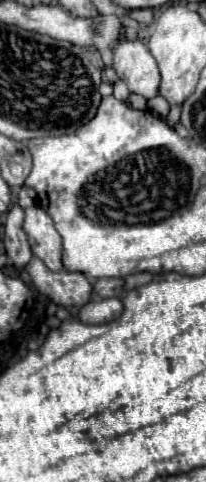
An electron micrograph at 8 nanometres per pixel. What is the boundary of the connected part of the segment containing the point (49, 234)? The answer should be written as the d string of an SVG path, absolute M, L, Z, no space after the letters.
M37 205L25 209L23 229L35 257L39 257L51 271L63 271L61 265L61 237L49 213Z

